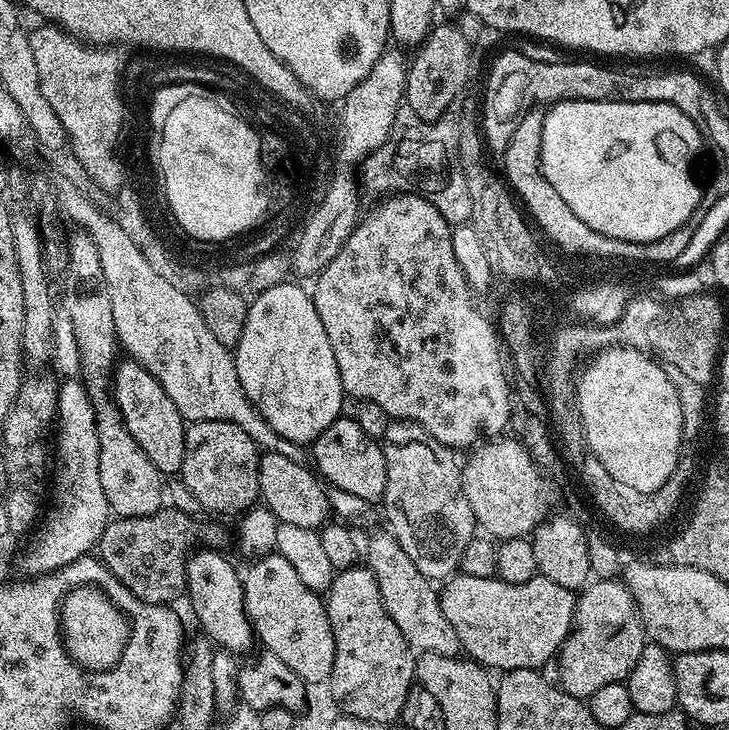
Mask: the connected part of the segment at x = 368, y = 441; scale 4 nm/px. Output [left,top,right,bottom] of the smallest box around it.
[310,418,386,502]

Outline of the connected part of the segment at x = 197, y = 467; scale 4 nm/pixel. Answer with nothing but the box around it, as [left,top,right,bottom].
[178,420,261,516]

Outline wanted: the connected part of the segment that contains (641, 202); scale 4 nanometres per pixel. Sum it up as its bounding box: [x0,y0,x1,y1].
[540,100,702,243]

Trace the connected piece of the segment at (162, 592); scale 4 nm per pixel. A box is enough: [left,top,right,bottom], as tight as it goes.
[98,506,228,605]

